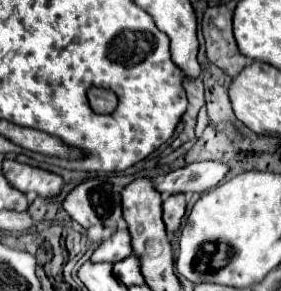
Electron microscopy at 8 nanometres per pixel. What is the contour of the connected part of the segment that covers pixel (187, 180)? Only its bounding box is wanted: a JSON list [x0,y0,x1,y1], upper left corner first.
[155,160,229,194]

